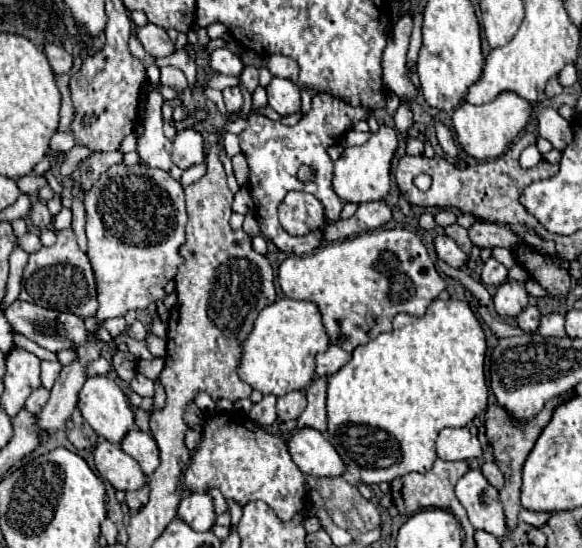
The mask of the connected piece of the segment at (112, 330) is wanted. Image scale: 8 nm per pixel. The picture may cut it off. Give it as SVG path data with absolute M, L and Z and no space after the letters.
M109 318L109 320L103 320L101 326L107 328L111 336L119 336L125 330L125 318Z

